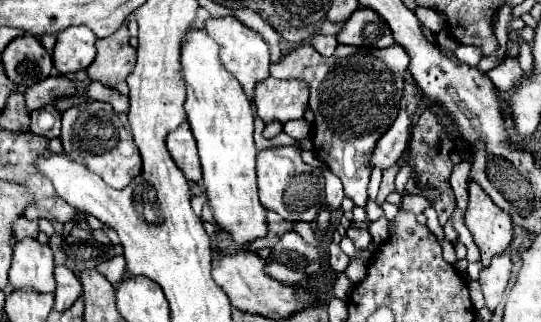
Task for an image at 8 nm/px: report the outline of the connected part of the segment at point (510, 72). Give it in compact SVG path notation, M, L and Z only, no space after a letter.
M506 58L498 68L490 70L486 76L494 82L494 86L504 92L504 94L512 94L512 88L518 86L518 80L522 78L522 68L518 64L516 58Z

